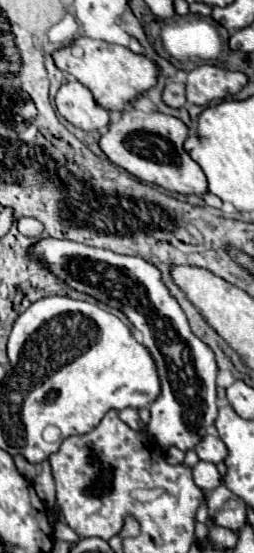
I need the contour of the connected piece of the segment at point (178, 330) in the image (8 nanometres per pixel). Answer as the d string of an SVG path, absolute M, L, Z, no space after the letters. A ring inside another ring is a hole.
M41 240L31 248L31 252L65 284L121 310L133 322L143 338L141 344L147 346L149 354L155 358L161 382L161 394L149 406L151 420L147 432L163 448L175 446L183 452L195 450L195 446L207 436L207 428L213 428L219 412L215 390L217 364L211 348L189 330L183 310L163 286L159 270L139 256L115 254L111 250L91 248L71 240Z

